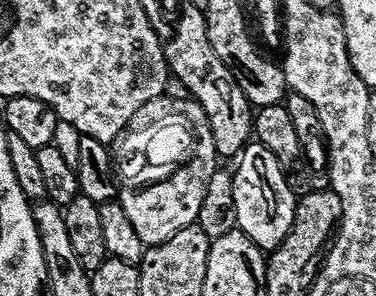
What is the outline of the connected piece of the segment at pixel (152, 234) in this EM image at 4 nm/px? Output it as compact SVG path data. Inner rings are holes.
M196 128L200 134L200 150L198 158L186 172L186 178L172 180L166 184L121 184L116 188L116 199L124 206L124 214L132 221L136 234L140 234L143 246L168 242L176 230L191 227L200 214L200 202L204 202L204 190L208 190L208 178L212 178L215 168L219 167L220 157L212 142L210 128Z

